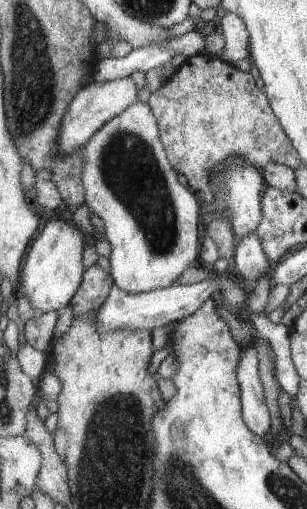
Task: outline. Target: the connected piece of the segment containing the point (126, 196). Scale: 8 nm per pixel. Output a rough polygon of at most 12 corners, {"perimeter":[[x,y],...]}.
{"perimeter":[[137,100],[87,144],[127,293],[179,285],[201,203]]}

